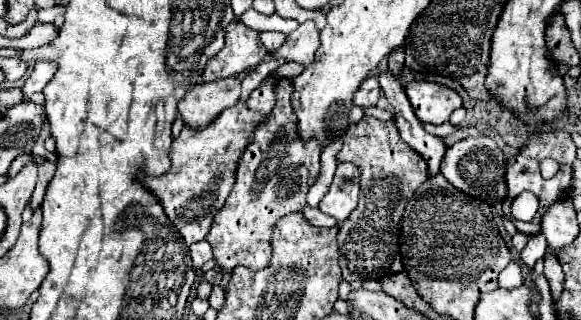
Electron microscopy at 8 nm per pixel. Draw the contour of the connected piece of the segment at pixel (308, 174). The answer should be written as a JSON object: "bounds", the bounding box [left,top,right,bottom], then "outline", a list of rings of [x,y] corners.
{"bounds":[206,79,322,271],"outline":[[[280,79],[274,93],[276,105],[270,117],[254,129],[254,139],[238,161],[234,187],[224,207],[214,215],[212,229],[206,235],[216,265],[222,271],[232,271],[236,265],[244,265],[253,271],[264,269],[270,263],[270,229],[274,229],[274,221],[284,213],[302,211],[306,193],[320,175],[322,147],[318,139],[310,137],[308,141],[302,141],[298,135],[298,119],[290,105],[294,93],[292,79]]]}

